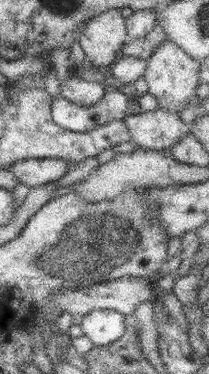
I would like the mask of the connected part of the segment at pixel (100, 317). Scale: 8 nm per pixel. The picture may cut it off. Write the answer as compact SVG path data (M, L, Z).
M111 309L95 310L81 322L84 335L89 337L94 346L101 347L117 341L127 330L125 316Z

